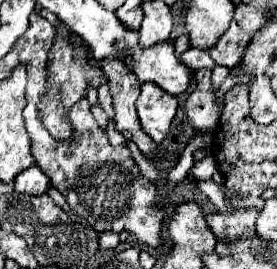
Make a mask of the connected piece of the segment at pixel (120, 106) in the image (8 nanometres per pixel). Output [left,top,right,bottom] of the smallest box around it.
[101,57,157,159]

